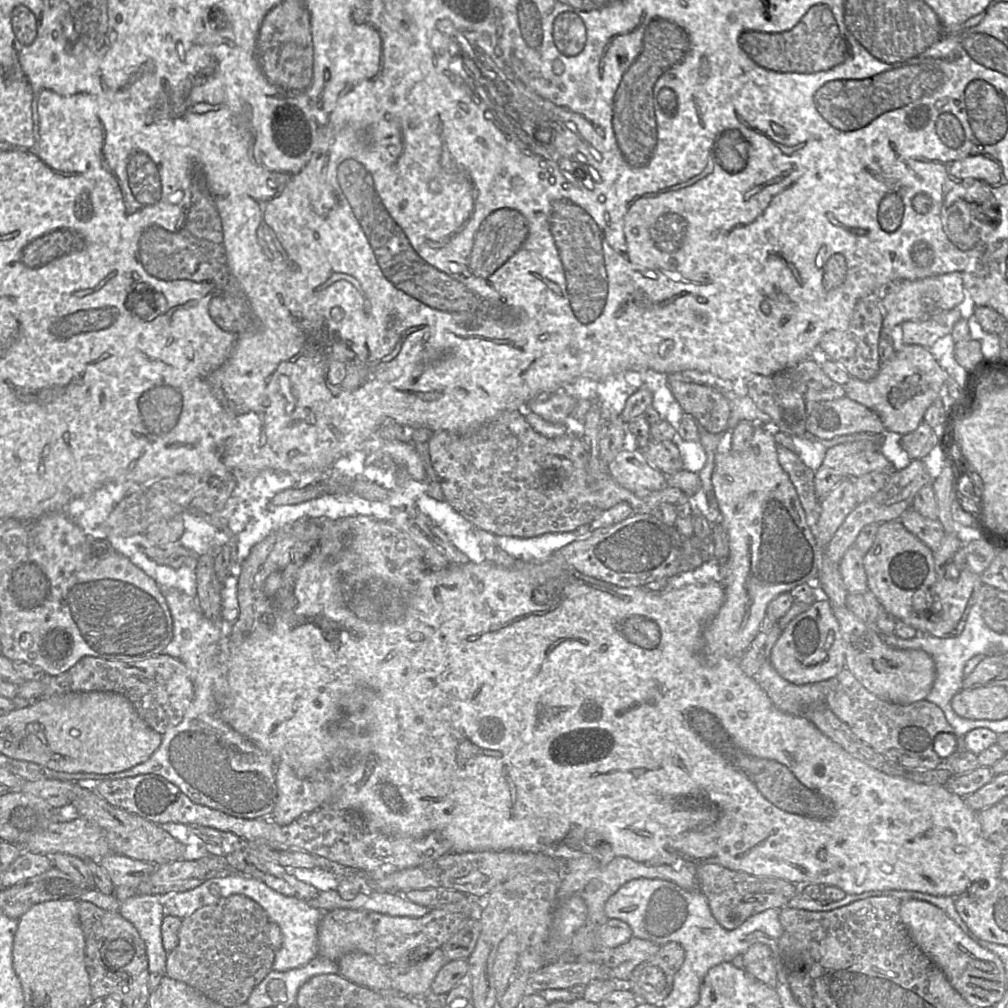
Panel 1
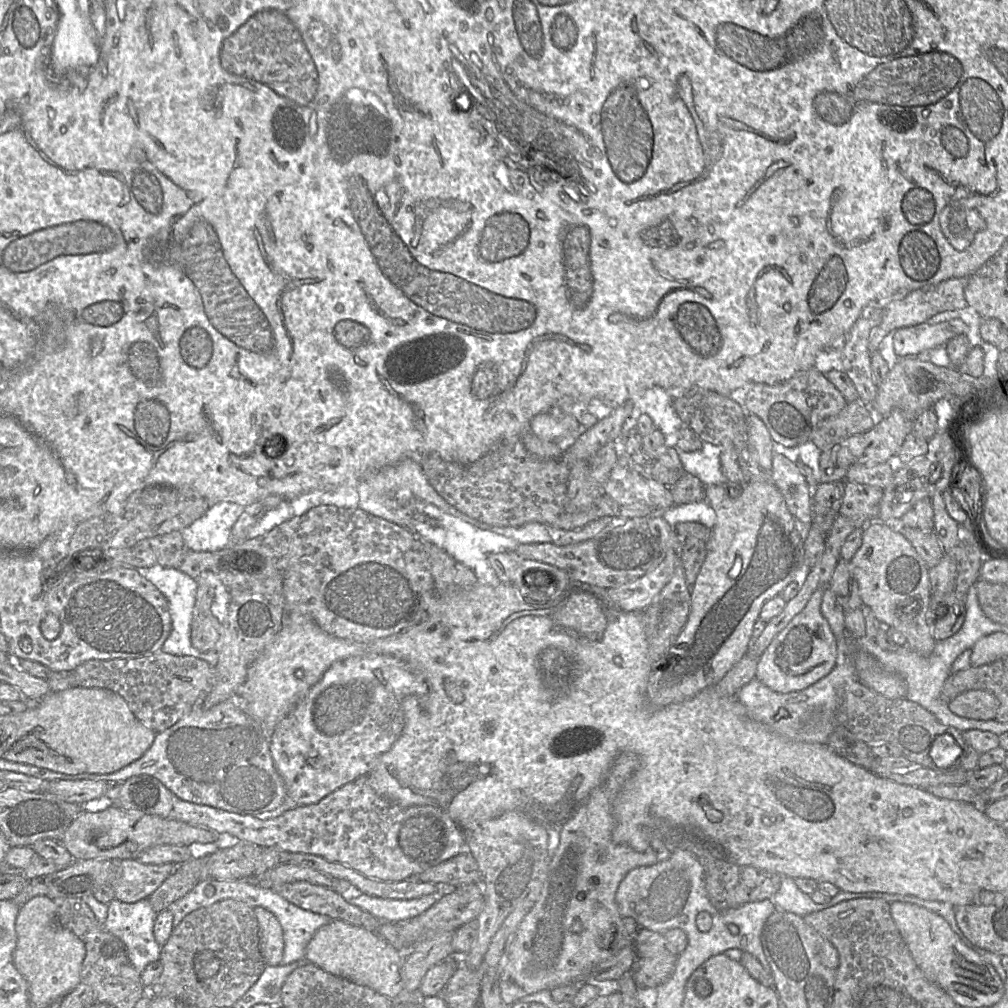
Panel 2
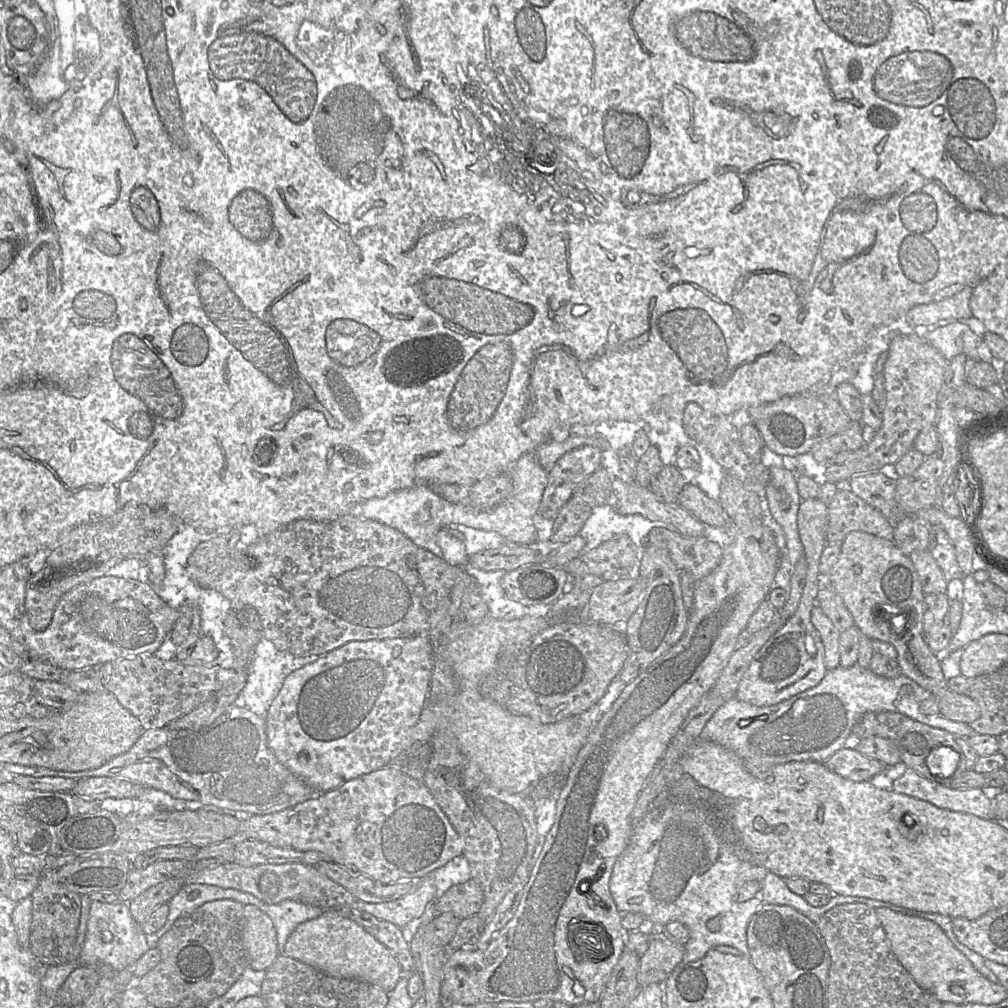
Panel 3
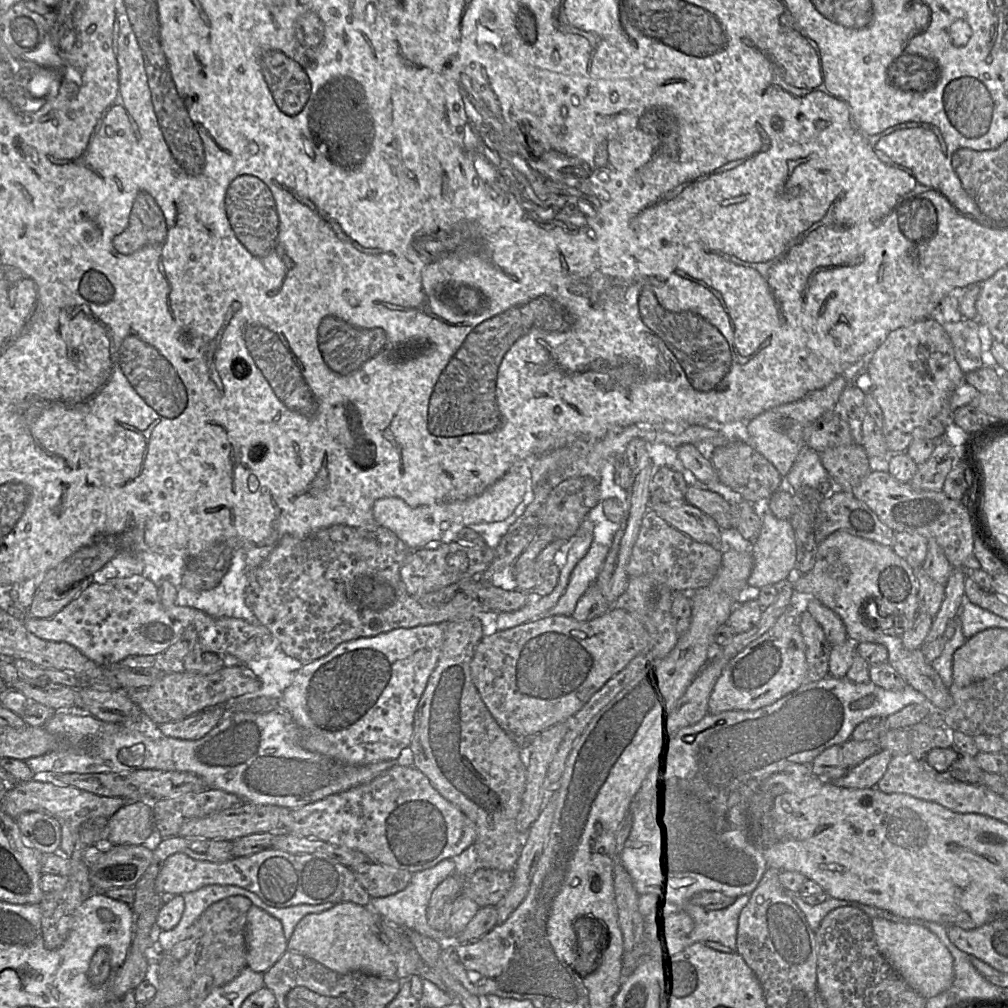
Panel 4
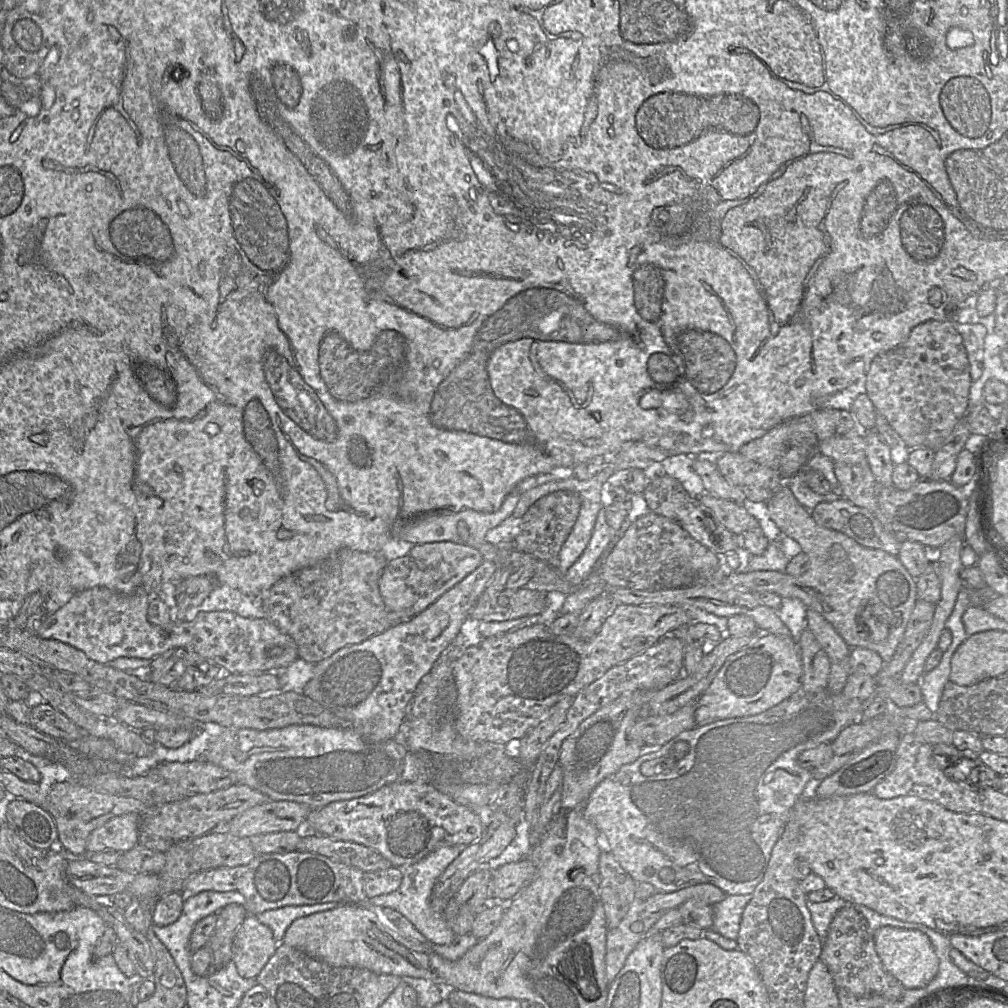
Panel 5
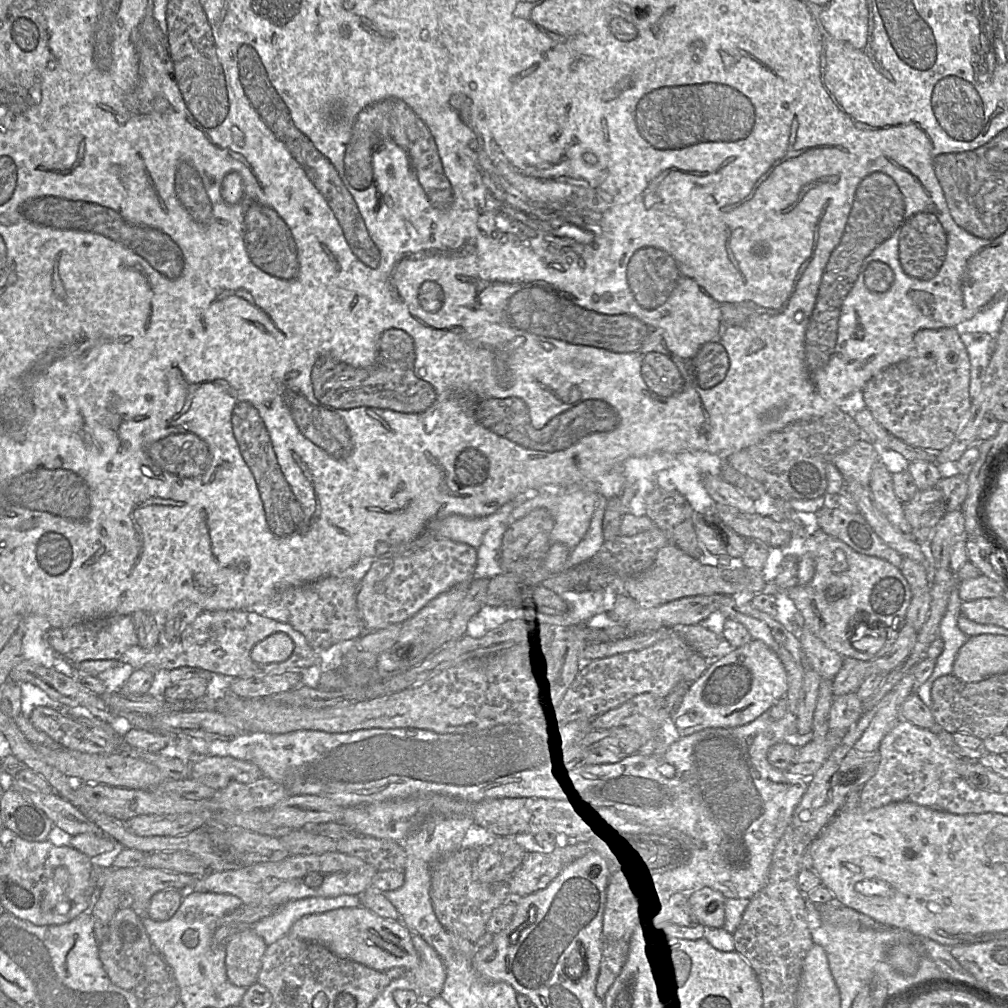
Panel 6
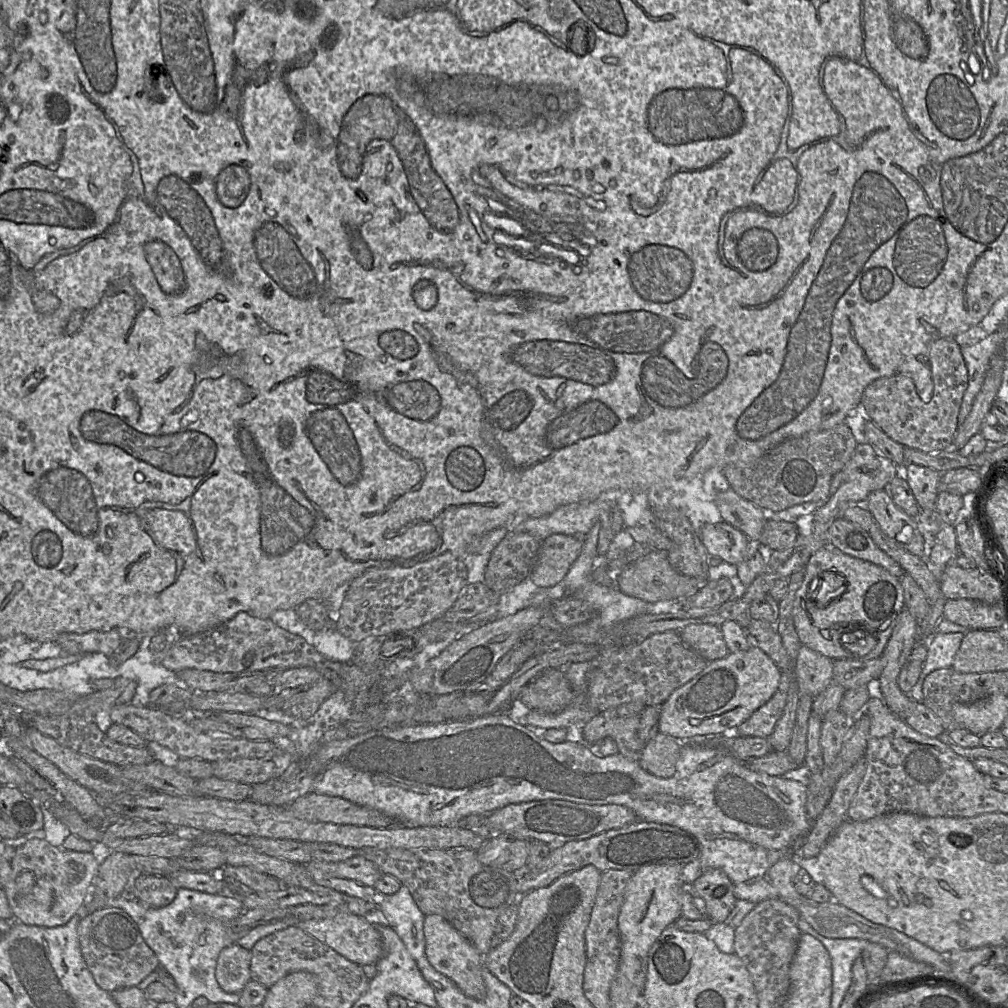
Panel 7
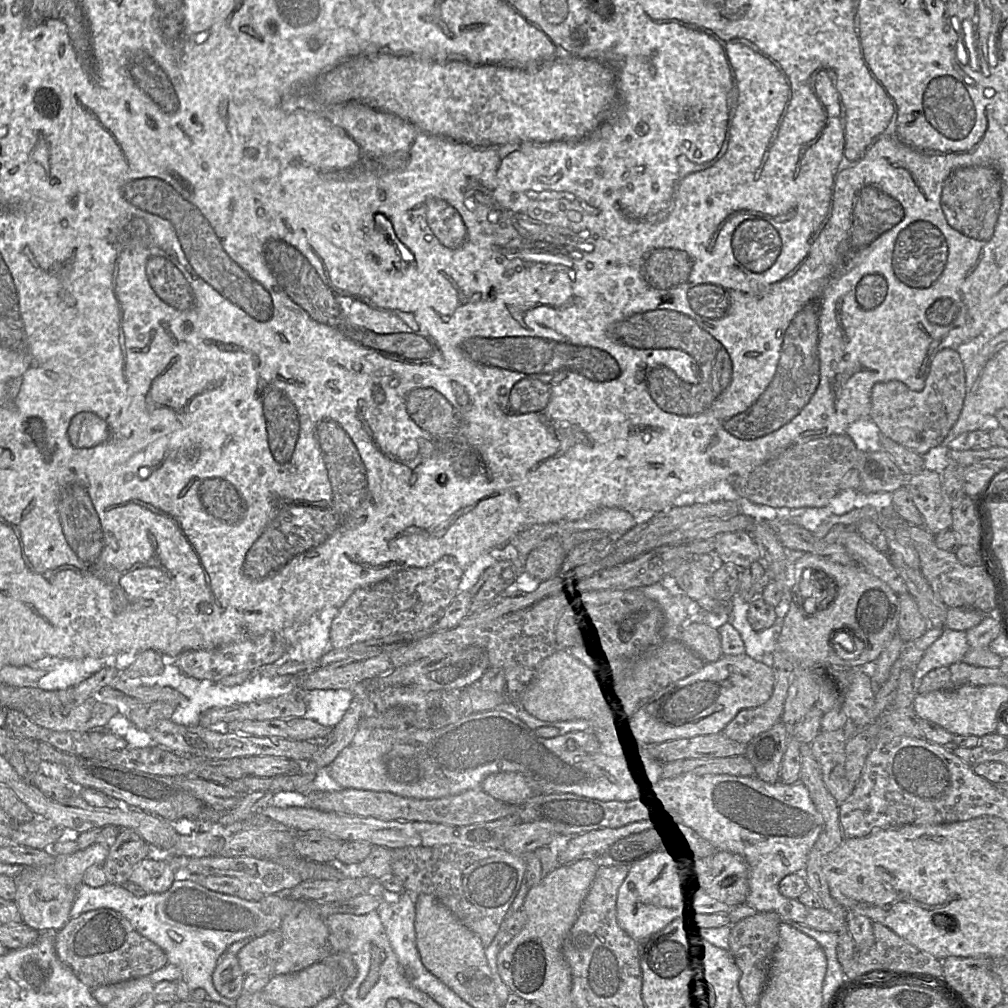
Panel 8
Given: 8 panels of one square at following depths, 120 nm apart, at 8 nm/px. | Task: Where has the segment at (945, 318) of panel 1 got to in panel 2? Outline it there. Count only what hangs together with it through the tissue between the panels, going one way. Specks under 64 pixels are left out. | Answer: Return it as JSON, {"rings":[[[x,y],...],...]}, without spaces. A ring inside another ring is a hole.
{"rings":[[[959,318],[938,324],[921,323],[899,328],[894,333],[893,348],[898,359],[926,355],[936,347],[945,346],[955,336],[966,335],[968,326]]]}

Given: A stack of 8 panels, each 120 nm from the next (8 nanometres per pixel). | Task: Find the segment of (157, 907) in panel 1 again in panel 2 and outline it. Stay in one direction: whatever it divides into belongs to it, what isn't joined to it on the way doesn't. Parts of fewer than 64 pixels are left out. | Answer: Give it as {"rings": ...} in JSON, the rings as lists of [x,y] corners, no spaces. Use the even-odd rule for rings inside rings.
{"rings":[[[114,899],[108,903],[108,915],[104,929],[118,937],[126,946],[129,959],[138,973],[142,973],[151,962],[159,960],[162,947],[156,941],[153,928],[157,914],[153,910],[148,899],[137,902],[125,903]]]}

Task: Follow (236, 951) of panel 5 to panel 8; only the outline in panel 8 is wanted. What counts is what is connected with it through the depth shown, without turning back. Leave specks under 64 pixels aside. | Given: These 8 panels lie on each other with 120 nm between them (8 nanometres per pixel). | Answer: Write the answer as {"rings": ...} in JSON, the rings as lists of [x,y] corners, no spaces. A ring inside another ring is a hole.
{"rings":[[[225,954],[213,971],[212,982],[221,996],[235,1000],[243,992],[245,976],[237,956]]]}

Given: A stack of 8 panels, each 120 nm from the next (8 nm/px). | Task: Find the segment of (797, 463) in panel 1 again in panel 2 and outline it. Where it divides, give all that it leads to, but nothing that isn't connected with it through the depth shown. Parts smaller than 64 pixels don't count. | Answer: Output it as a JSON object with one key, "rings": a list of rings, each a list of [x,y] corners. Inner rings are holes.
{"rings":[[[774,454],[771,481],[785,498],[803,540],[813,522],[813,489],[798,466],[782,454]]]}

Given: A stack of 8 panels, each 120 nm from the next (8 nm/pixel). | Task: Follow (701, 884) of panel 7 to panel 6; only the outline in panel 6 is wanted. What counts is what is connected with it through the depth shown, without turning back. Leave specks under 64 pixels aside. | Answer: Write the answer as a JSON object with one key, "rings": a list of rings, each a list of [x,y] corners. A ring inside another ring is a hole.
{"rings":[[[703,887],[689,894],[690,910],[695,922],[707,928],[720,928],[725,922],[727,898],[718,890]]]}

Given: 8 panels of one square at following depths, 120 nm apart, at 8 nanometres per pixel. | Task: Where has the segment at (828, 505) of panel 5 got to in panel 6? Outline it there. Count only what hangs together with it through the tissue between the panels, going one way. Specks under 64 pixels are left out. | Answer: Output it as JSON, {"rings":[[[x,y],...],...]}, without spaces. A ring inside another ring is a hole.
{"rings":[[[822,507],[815,514],[826,535],[841,540],[858,553],[884,559],[900,569],[903,556],[885,544],[860,513]]]}

